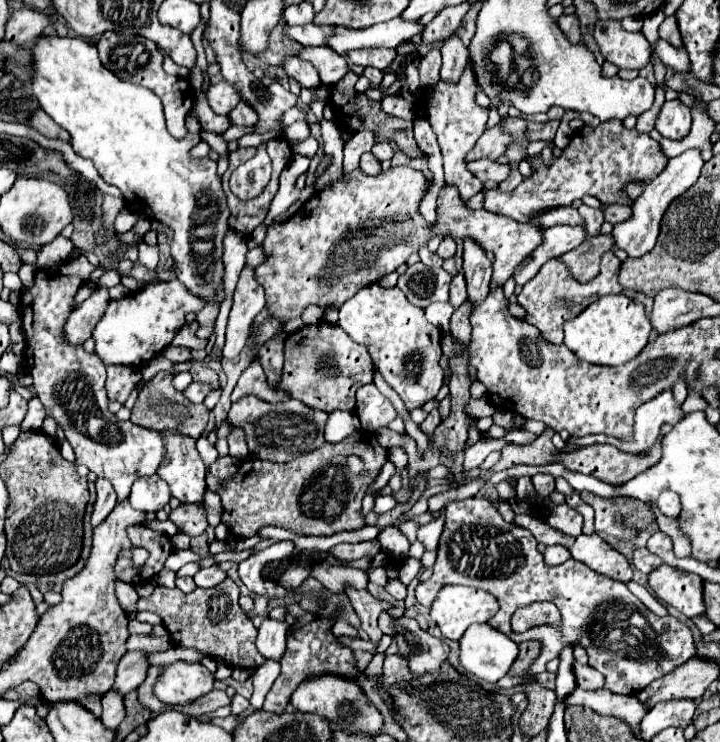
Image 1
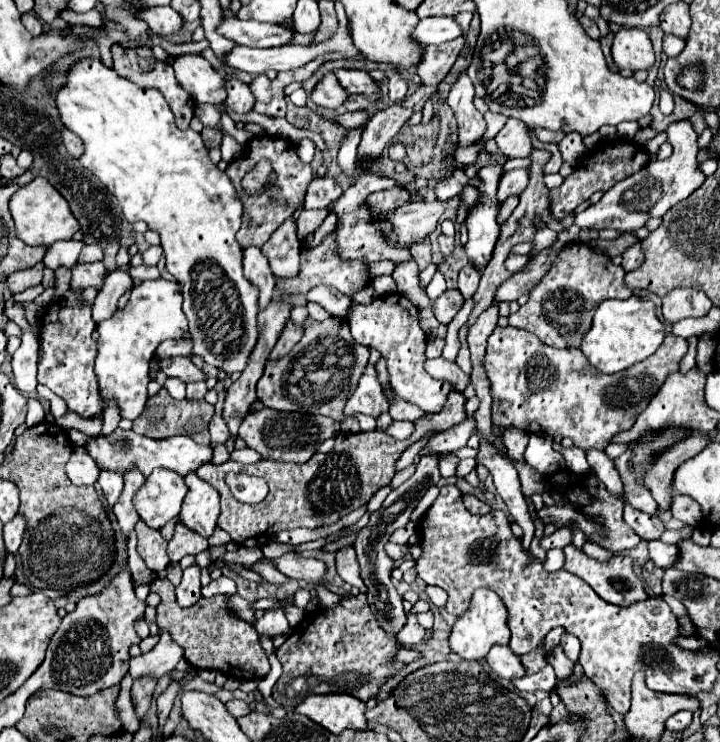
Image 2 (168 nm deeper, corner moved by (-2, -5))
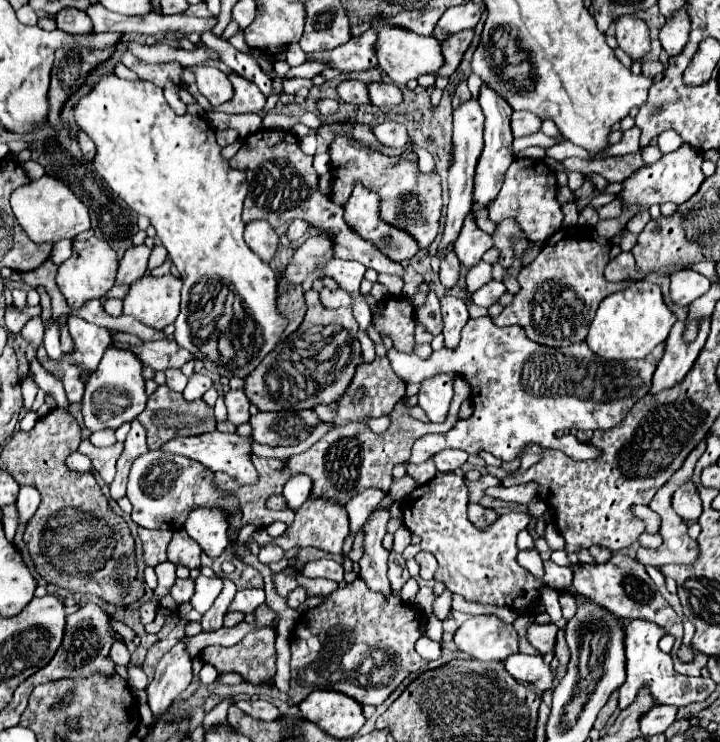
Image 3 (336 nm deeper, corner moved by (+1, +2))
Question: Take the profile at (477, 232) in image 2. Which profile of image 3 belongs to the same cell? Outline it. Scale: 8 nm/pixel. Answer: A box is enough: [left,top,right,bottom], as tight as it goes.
[474,84,514,206]

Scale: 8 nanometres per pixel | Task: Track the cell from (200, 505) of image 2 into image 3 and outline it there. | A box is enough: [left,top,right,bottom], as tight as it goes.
[184,510,230,558]

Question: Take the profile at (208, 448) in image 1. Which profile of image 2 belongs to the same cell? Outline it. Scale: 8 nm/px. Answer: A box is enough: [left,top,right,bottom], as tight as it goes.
[209,417,229,449]

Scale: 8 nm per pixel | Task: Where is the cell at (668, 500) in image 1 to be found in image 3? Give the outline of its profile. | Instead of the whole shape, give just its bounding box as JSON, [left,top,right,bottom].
[672,480,702,522]

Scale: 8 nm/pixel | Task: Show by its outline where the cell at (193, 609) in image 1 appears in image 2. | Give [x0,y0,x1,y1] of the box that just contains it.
[149,577,269,679]

